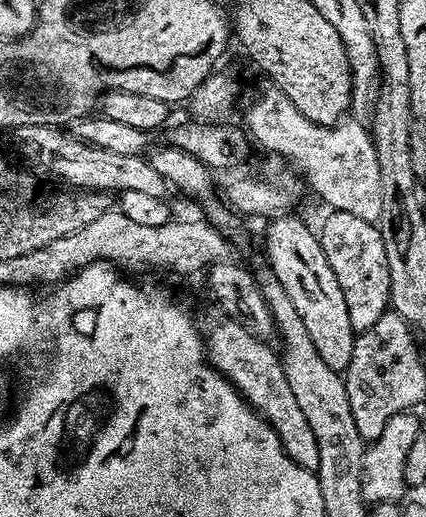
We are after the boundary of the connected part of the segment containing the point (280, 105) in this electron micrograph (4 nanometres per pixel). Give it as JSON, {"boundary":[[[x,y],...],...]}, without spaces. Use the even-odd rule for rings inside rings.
{"boundary":[[[268,87],[249,107],[246,129],[255,144],[257,141],[262,148],[297,165],[308,176],[313,191],[329,205],[329,210],[379,222],[382,215],[380,168],[365,122],[341,119],[334,125],[319,125],[306,119],[280,89]]]}

